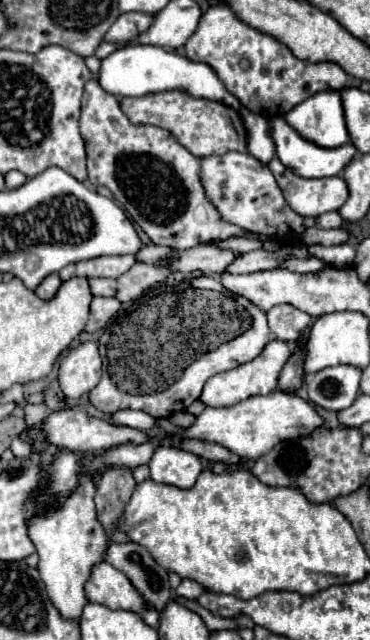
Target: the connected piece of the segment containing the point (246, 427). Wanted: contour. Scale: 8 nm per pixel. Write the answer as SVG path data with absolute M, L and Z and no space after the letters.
M276 390L274 394L248 398L246 402L238 402L228 408L204 408L204 412L190 428L180 430L172 436L174 444L184 436L202 438L218 442L242 458L256 460L262 454L270 452L278 442L284 442L286 438L302 438L302 434L310 434L310 430L316 430L318 426L326 426L326 422L310 402L306 402L298 394L286 394L282 390Z

